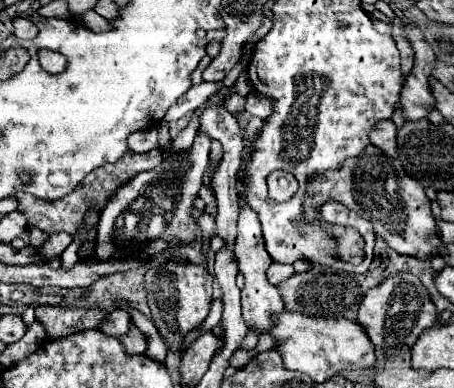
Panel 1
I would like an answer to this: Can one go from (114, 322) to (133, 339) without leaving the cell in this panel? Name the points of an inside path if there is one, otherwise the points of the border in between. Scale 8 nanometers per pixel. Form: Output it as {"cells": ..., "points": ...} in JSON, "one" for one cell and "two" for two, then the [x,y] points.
{"cells":"two","points":[[119,338],[121,335],[124,335],[127,331],[129,331],[129,327],[132,322]]}

